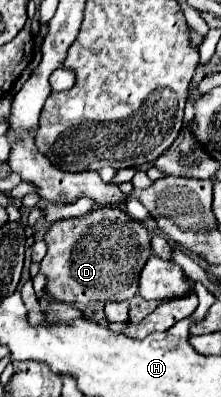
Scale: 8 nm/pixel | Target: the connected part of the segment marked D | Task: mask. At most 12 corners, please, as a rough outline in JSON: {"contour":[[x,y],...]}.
{"contour":[[114,206],[54,222],[50,300],[138,294],[150,232]]}

